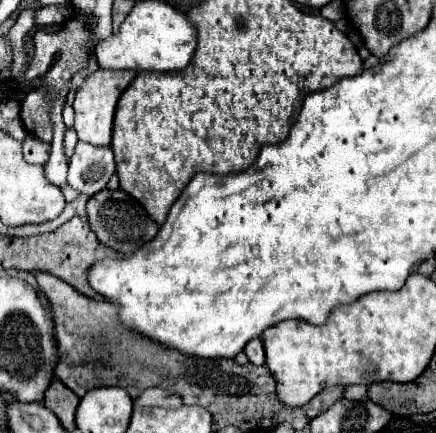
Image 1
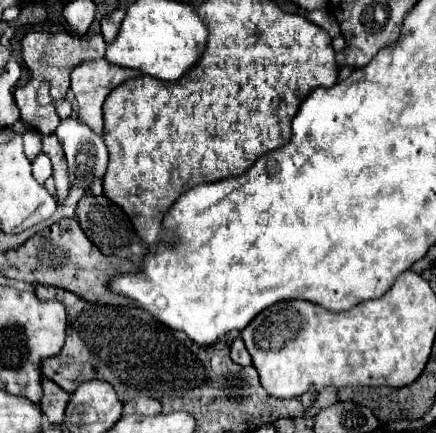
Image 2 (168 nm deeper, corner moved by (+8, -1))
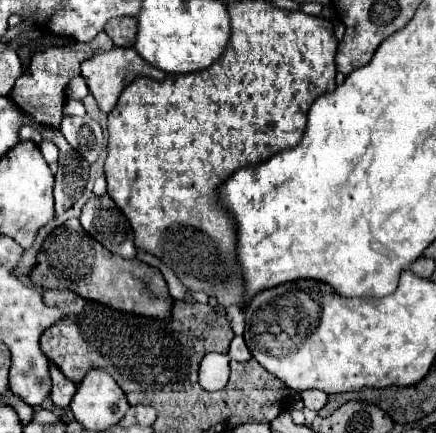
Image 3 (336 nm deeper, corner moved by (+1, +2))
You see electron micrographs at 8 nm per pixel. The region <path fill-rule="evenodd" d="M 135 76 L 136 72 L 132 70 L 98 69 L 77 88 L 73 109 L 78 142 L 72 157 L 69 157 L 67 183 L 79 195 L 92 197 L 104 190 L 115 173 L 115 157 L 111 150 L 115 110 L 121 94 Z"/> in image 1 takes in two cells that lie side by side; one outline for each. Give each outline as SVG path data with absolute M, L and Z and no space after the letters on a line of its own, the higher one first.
M98 69L86 78L82 86L77 88L73 109L75 113L74 128L78 141L92 144L92 146L111 147L118 100L135 76L136 72L132 70Z
M78 141L72 157L69 157L67 183L79 195L92 197L100 190L104 190L111 176L115 173L115 157L111 147L92 146L92 144Z

